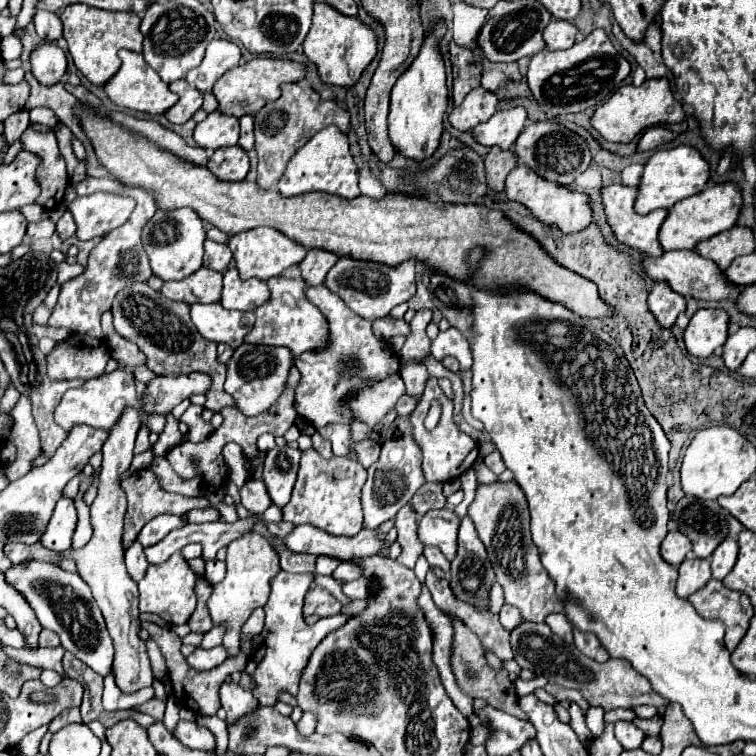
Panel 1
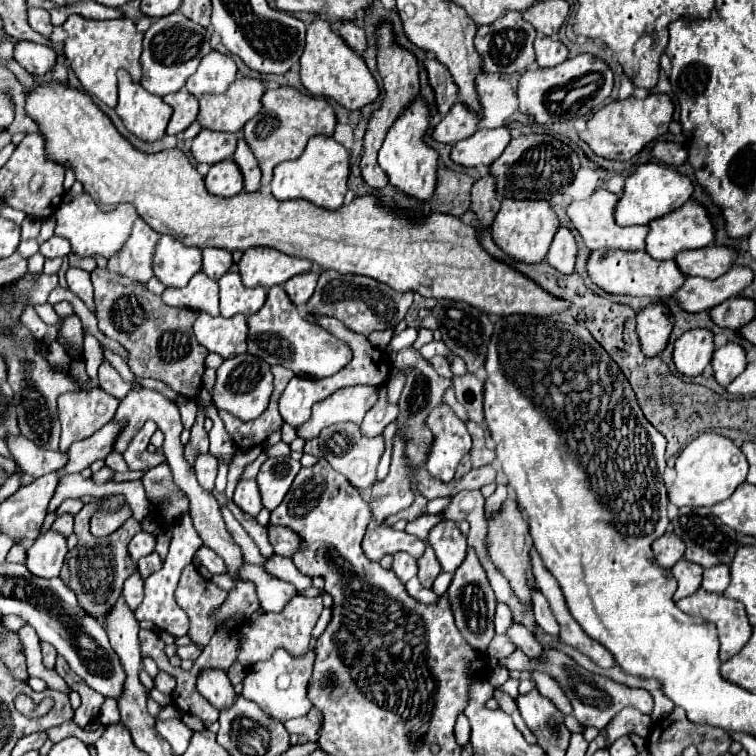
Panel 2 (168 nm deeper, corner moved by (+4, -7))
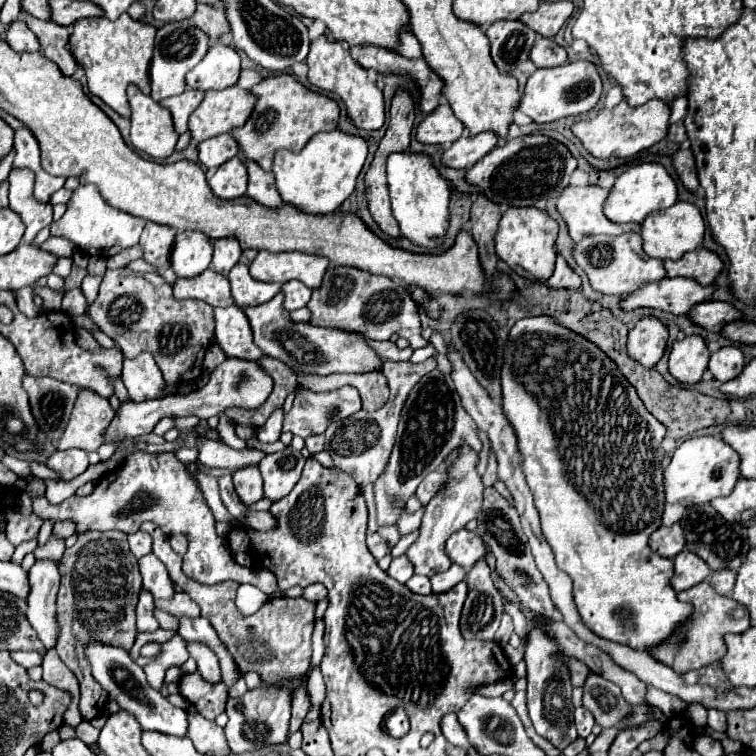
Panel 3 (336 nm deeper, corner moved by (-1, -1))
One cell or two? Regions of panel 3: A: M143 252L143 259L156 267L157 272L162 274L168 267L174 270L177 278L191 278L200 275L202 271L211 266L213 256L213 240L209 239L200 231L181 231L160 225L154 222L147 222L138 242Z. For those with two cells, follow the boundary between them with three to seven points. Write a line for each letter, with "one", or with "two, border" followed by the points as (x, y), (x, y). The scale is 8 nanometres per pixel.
A: two, border (177, 232), (173, 238), (169, 254), (170, 266)

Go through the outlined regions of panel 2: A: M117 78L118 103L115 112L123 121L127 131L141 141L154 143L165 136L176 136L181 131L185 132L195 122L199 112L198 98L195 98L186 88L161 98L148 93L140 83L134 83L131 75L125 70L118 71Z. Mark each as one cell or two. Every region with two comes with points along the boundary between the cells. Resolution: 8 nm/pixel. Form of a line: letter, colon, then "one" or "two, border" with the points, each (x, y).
A: two, border (162, 97), (162, 100), (171, 108), (170, 118), (165, 130), (166, 135)

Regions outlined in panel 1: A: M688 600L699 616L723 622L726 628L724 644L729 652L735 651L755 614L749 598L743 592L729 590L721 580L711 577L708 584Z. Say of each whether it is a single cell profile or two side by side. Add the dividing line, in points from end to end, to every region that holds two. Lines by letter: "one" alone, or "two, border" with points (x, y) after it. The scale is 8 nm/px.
A: one

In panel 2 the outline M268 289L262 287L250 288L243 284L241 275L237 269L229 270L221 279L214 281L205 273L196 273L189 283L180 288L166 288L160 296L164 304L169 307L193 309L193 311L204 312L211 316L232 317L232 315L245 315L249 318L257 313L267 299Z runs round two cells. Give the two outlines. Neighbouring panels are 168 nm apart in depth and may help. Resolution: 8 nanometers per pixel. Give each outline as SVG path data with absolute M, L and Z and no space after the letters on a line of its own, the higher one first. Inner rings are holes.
M237 269L229 270L221 279L220 287L220 314L222 317L245 315L249 318L257 313L267 299L268 289L262 287L250 288L243 284Z
M196 273L180 288L166 288L160 296L169 307L193 309L211 316L220 315L220 287L218 281L205 273Z

